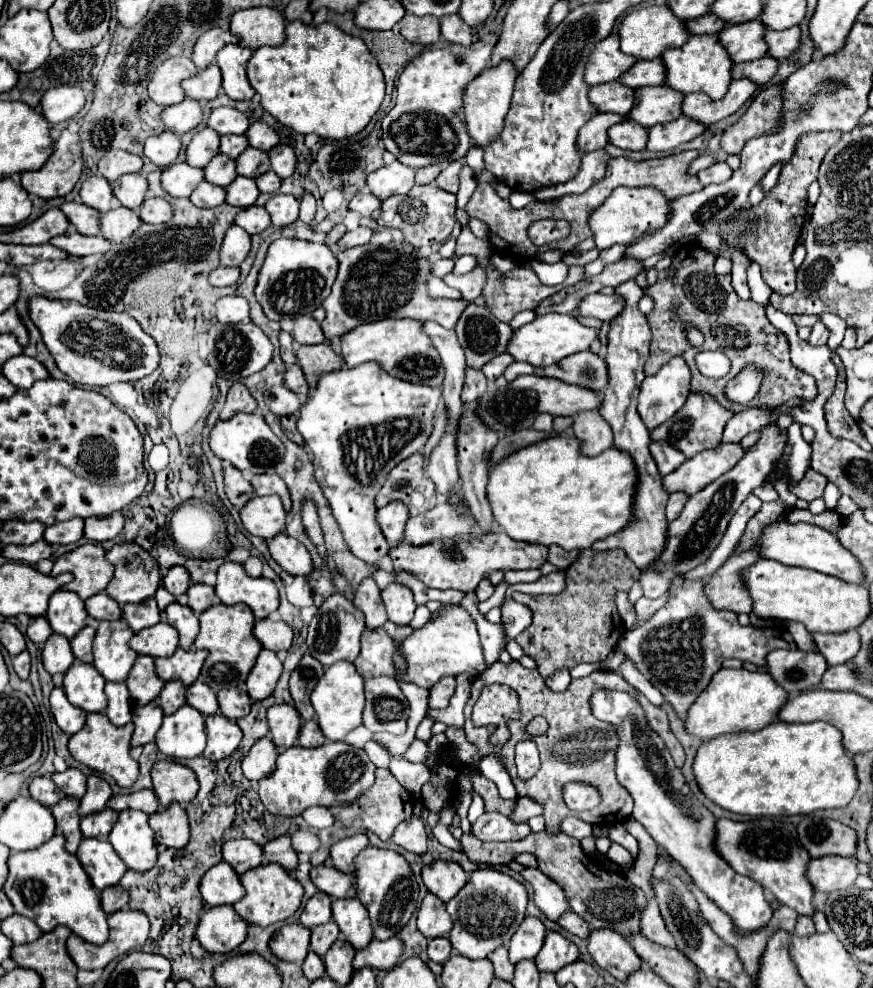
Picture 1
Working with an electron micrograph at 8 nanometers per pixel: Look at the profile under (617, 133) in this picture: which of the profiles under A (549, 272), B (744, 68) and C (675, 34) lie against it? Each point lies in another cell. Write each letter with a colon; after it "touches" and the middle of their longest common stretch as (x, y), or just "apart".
A: apart
B: apart
C: apart

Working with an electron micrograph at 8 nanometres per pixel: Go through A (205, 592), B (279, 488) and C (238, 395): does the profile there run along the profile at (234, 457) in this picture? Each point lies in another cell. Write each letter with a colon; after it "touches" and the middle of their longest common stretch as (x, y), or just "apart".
A: apart
B: touches (260, 473)
C: touches (234, 415)

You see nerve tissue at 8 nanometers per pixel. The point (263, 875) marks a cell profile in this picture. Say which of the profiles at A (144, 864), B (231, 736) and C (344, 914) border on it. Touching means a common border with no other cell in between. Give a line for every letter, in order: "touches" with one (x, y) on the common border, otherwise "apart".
A: apart
B: apart
C: apart

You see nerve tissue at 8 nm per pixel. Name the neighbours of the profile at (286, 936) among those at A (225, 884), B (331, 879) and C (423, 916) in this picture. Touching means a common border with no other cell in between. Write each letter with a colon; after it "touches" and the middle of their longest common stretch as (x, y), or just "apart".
A: apart
B: apart
C: apart

